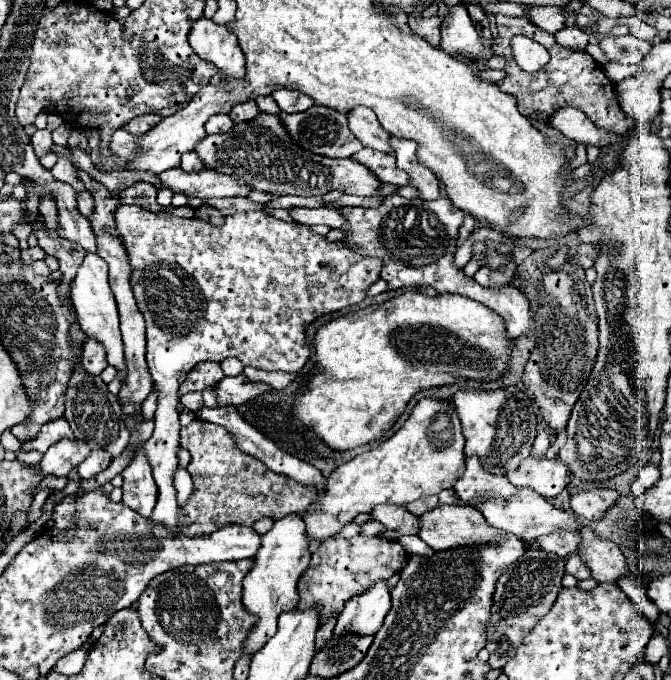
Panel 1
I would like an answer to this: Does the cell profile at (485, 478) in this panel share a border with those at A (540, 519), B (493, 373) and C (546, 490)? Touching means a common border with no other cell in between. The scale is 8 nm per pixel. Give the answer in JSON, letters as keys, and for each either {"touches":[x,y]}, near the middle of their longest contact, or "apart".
{"A":{"touches":[497,498]},"B":"apart","C":{"touches":[512,482]}}

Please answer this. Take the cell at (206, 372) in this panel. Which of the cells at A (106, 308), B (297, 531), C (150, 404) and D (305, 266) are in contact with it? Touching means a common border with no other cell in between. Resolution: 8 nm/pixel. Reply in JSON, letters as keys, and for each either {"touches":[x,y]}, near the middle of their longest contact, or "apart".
{"A":"apart","B":"apart","C":"apart","D":{"touches":[190,371]}}

